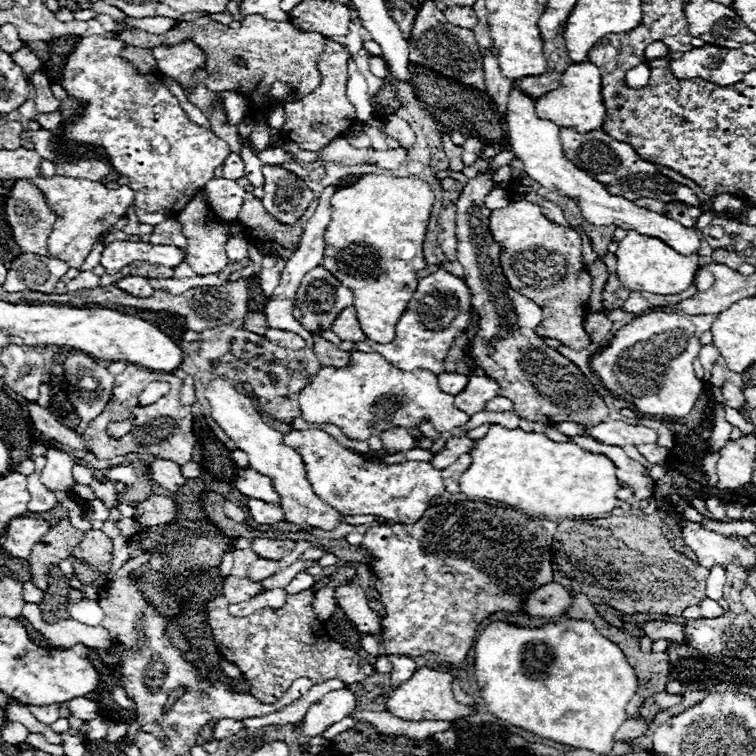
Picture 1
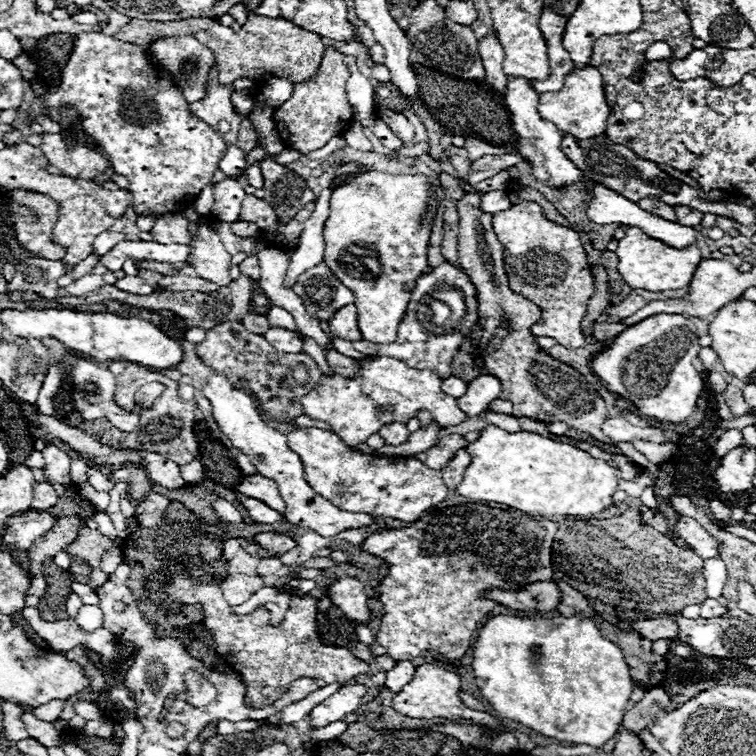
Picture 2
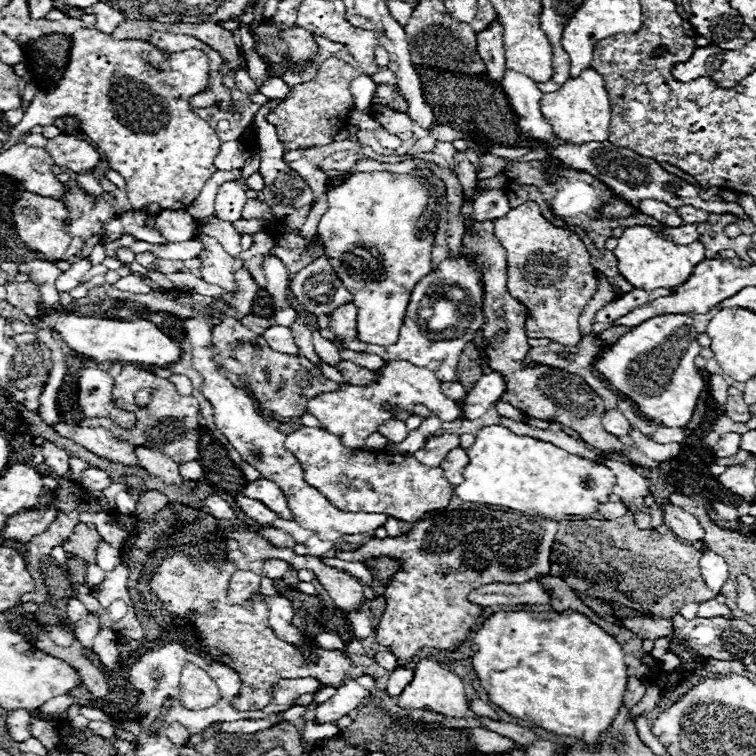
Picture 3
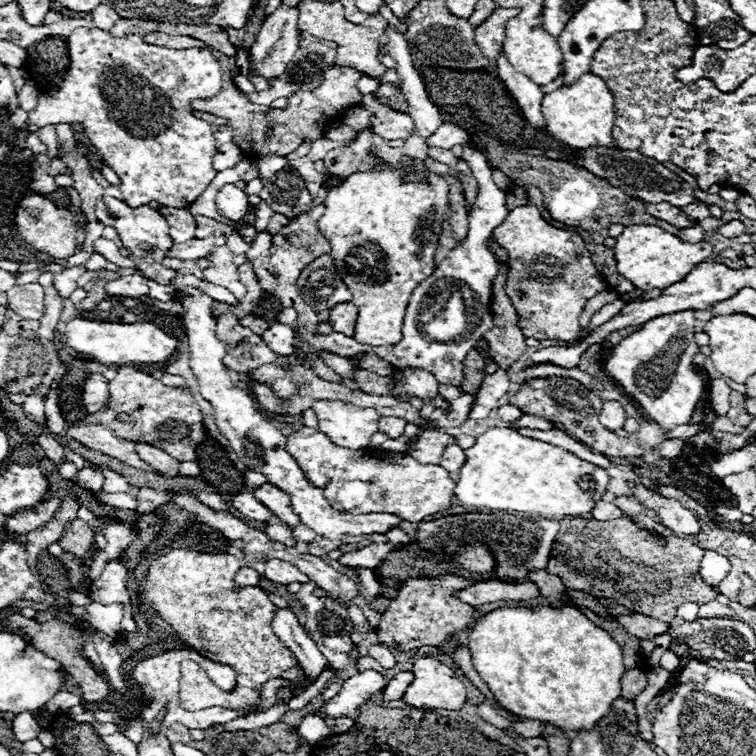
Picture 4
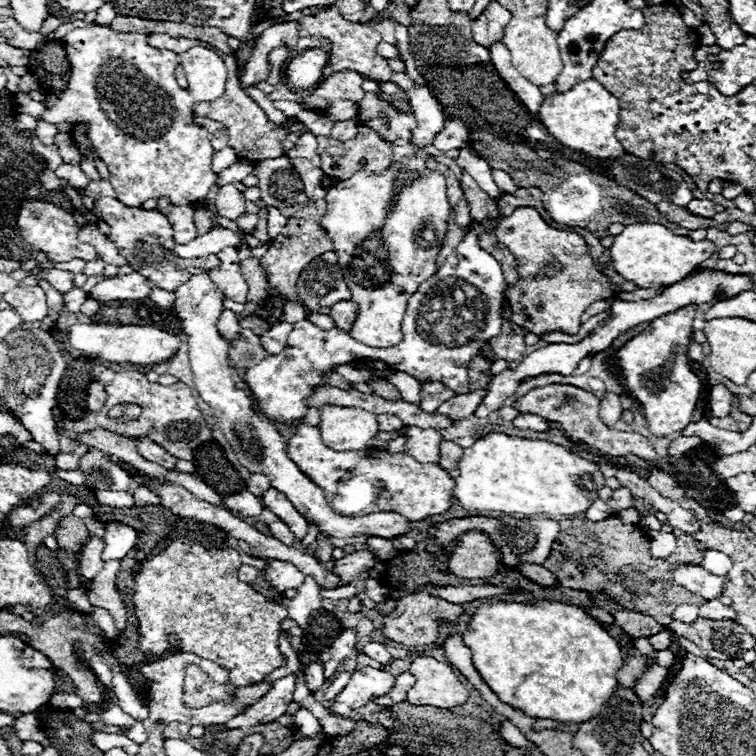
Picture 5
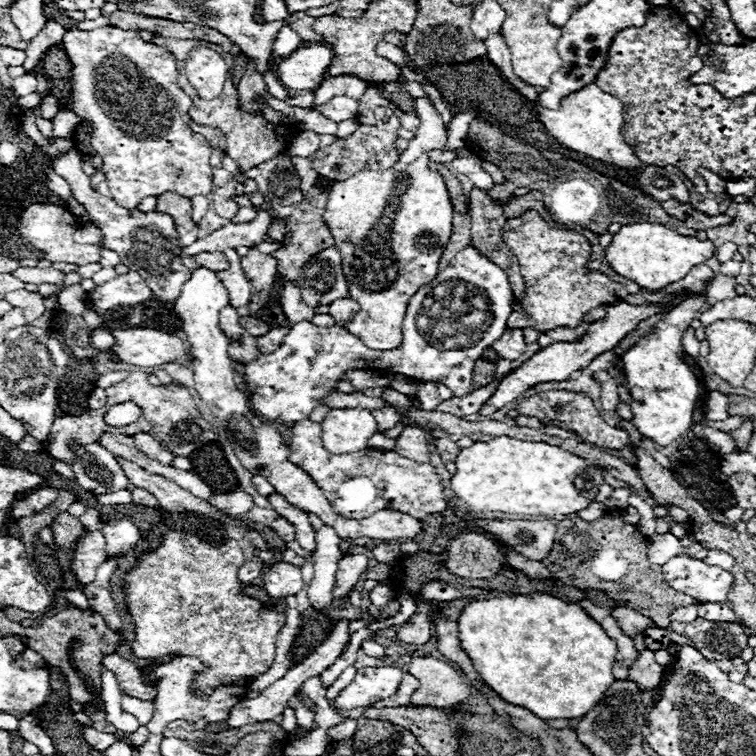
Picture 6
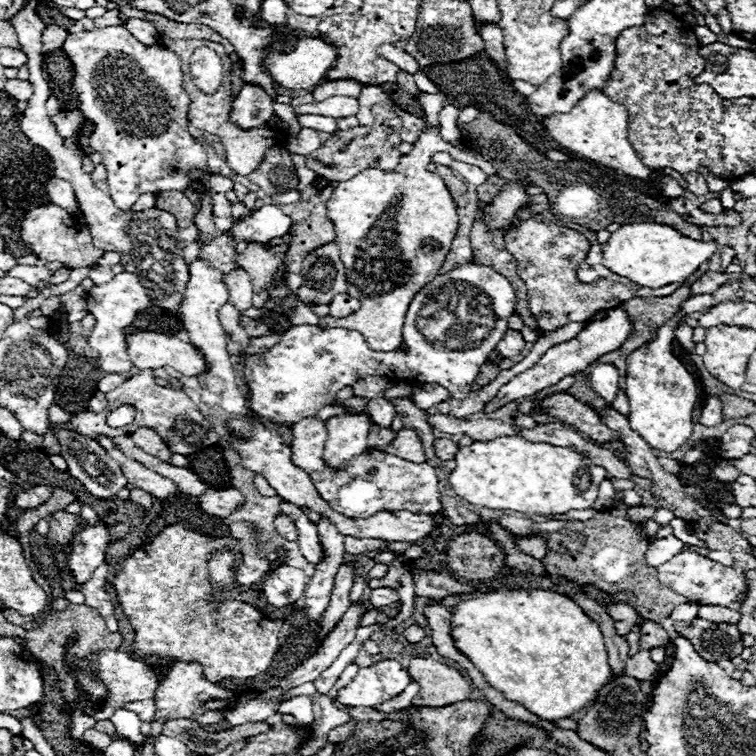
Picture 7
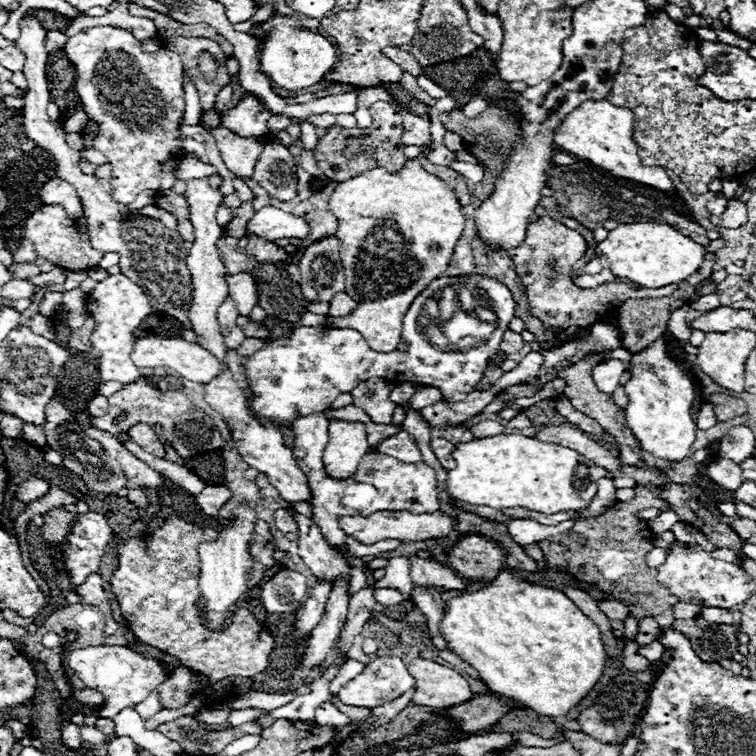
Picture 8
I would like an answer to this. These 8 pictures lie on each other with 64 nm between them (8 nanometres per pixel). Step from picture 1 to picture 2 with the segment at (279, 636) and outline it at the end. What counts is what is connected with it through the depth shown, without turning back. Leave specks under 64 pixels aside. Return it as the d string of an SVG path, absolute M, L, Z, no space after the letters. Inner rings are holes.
M176 564L170 572L166 592L176 602L202 604L204 626L210 630L216 642L216 652L240 674L246 684L248 702L254 708L264 708L278 700L284 694L284 688L288 688L288 684L292 684L292 680L298 680L300 676L312 676L318 686L326 686L332 682L346 684L360 674L370 672L370 666L364 660L356 658L348 648L326 646L322 642L316 624L316 600L310 596L292 595L290 608L282 624L272 626L270 612L266 608L258 608L246 616L232 614L228 602L222 596L220 582L214 582L212 576L206 576L204 582L194 584L184 572L182 564Z

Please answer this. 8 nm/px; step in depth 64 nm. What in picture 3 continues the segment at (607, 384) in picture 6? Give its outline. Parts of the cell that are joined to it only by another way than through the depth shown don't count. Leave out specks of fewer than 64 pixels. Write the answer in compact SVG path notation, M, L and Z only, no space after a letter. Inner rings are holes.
M618 410L606 412L602 418L602 426L606 432L610 432L612 436L618 436L618 438L628 436L628 432L630 432L630 422Z

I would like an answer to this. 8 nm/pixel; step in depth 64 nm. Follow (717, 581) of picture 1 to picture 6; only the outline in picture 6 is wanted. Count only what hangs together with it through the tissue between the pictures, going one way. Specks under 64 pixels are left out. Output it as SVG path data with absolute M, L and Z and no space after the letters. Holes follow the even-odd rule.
M708 550L708 556L704 558L704 562L724 568L724 570L732 570L732 566L734 566L734 558L722 550Z

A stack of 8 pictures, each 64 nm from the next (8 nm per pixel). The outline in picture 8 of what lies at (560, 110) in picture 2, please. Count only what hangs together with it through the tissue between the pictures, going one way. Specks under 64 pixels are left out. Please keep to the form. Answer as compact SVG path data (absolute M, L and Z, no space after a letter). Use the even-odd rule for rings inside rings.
M606 98L604 100L586 100L586 104L580 104L574 112L570 112L562 124L554 132L554 142L564 148L568 154L574 154L582 160L590 160L592 164L612 172L614 176L628 178L664 192L674 192L674 184L664 172L664 168L650 168L642 166L638 158L638 148L632 140L632 122L634 114L628 108L614 106Z

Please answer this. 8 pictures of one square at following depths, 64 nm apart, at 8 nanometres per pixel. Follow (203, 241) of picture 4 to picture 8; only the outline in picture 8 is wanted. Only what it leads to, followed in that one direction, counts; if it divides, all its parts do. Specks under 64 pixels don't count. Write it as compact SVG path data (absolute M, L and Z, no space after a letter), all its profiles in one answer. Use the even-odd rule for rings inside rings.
M266 206L254 214L246 224L246 234L254 234L264 240L276 238L306 238L308 224L304 218L288 214L280 208Z

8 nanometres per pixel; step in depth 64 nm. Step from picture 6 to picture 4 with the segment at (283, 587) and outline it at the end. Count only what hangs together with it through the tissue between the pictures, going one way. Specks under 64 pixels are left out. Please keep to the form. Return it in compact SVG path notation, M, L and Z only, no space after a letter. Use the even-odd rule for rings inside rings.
M268 560L264 578L272 580L272 582L280 582L280 584L290 584L290 582L302 582L304 584L310 580L306 574L296 570L292 564L282 562L282 560Z

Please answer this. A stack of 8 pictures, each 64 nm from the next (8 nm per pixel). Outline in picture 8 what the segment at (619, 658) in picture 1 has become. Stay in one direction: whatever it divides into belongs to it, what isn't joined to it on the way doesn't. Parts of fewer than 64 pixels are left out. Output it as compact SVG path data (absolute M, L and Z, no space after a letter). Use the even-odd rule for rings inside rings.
M500 572L486 588L454 596L446 604L440 630L448 638L450 650L468 662L492 692L514 698L522 706L542 716L564 716L600 682L606 668L606 652L598 626L562 592L516 580Z

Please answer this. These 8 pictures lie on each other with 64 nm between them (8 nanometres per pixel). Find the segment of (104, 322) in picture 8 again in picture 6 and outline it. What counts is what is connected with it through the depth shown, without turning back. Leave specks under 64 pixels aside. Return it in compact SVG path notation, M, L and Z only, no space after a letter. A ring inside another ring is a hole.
M138 272L116 276L88 292L88 302L94 306L104 322L114 320L112 312L116 312L118 308L142 304L150 298L152 290L146 286L146 280ZM102 324L100 328L96 328L94 330L94 338L92 338L92 344L98 348L98 350L106 350L106 348L110 348L112 344L114 344L114 340L112 340L112 334L108 334L108 324Z

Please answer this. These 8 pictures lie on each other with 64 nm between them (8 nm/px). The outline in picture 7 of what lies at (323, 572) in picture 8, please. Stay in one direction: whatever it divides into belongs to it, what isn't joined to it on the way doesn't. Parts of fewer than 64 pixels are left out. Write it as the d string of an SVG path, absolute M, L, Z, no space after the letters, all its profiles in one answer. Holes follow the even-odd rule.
M280 502L280 510L282 514L286 514L298 528L298 546L300 546L300 552L302 556L310 562L310 564L318 564L320 562L320 540L318 540L318 530L316 530L316 524L308 520L308 516L302 512L302 508L296 508L294 504L288 504L288 502Z

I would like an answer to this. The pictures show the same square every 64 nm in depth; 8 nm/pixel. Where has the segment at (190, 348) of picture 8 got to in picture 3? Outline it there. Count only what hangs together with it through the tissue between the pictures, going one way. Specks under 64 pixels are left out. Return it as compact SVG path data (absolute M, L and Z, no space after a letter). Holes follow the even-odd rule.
M52 312L48 316L40 314L36 316L36 324L30 322L30 318L24 320L12 320L14 334L24 334L24 332L38 332L42 328L50 328L62 336L62 340L78 354L84 354L92 358L94 362L138 362L138 364L148 364L148 366L160 366L166 368L174 362L178 362L182 350L178 342L168 338L156 324L148 320L112 320L112 318L100 318L100 316L78 316L78 314L62 314L62 312Z

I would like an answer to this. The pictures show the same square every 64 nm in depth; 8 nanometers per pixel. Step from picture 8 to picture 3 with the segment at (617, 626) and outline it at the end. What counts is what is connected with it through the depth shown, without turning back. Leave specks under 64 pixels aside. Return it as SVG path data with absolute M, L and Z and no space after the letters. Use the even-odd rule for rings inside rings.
M624 618L622 626L628 628L630 632L636 632L642 640L650 638L672 638L674 636L674 626L672 620L666 618Z

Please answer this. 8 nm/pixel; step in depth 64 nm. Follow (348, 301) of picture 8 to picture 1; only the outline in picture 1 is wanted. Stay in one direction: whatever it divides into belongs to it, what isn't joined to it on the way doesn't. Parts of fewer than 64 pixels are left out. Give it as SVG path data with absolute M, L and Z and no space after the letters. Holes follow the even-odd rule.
M354 306L344 308L344 310L340 312L340 316L338 316L338 318L334 320L334 324L332 324L332 332L338 334L340 340L350 340L350 342L362 342L362 340L366 340L366 338L364 338L364 332L362 332L362 328L360 328L360 324L358 324Z

